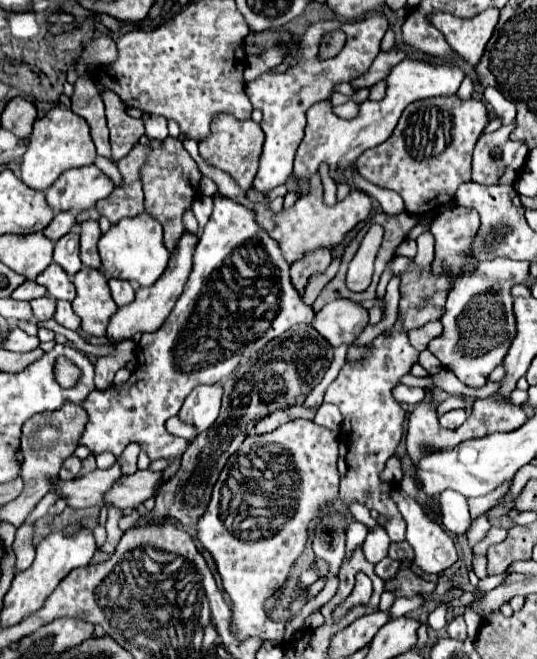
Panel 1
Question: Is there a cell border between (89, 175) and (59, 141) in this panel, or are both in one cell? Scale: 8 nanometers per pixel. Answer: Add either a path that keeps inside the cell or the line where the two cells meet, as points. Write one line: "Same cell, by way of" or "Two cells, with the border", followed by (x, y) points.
Two cells, with the border (45, 191), (48, 191), (48, 188), (53, 186), (54, 182), (66, 170), (89, 166), (94, 163)

